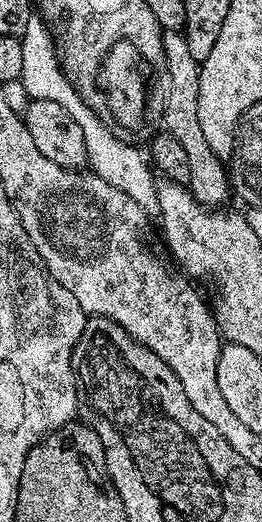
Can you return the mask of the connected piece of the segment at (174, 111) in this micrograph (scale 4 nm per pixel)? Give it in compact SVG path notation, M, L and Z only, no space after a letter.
M166 31L162 37L161 62L166 62L166 104L163 105L162 119L166 122L165 134L176 137L180 145L184 145L184 153L188 153L188 173L190 192L197 203L203 207L218 209L223 206L226 198L231 198L232 188L228 167L218 160L214 152L215 144L200 130L198 116L198 98L200 97L200 73L196 57L188 50L188 41L182 31Z

